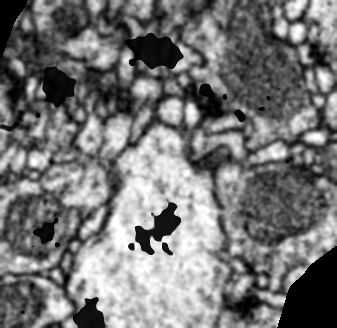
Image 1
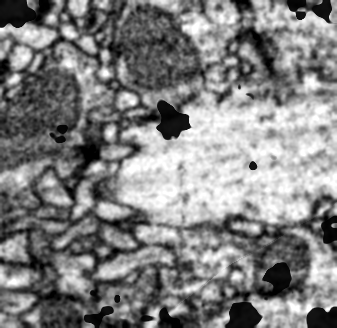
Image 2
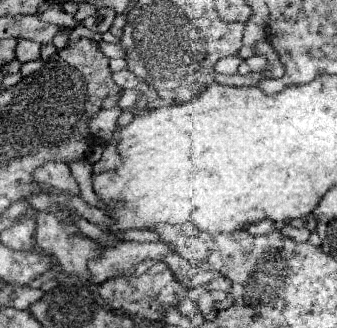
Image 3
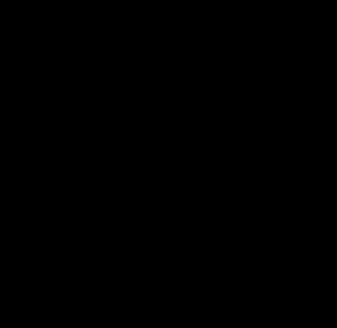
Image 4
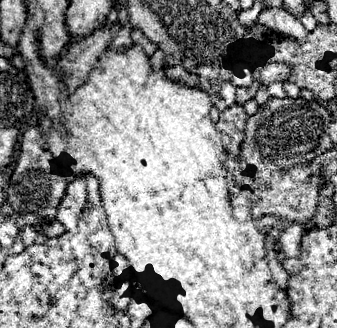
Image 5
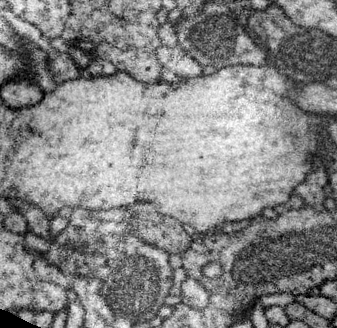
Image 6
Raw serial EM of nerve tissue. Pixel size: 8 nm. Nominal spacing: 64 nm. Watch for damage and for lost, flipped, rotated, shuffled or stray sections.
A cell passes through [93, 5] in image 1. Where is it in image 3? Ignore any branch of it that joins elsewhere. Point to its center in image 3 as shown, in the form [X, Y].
[22, 297]

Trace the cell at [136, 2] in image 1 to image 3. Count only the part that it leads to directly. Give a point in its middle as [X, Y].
[21, 237]

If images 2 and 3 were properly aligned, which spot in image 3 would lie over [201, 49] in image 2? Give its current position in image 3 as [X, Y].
[211, 42]

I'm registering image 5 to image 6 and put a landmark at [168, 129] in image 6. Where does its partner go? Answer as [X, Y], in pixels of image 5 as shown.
[139, 181]

